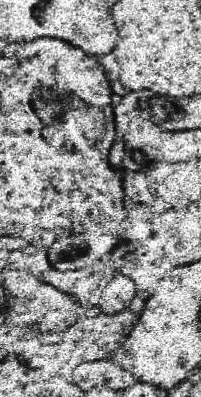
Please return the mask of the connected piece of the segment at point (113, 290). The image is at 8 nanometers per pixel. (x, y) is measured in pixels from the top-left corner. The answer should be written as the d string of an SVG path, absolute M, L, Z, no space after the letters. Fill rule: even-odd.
M117 274L103 288L101 308L103 308L103 312L109 312L109 314L121 312L121 310L129 308L133 296L135 296L135 284L133 284L133 280L129 280L123 274Z

